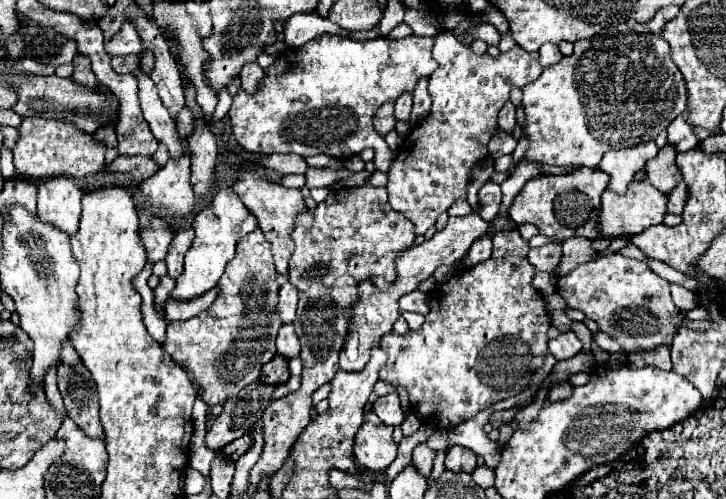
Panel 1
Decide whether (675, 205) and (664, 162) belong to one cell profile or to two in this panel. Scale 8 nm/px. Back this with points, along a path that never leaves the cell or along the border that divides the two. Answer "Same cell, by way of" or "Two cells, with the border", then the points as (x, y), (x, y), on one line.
Two cells, with the border (668, 195), (670, 195), (670, 192), (672, 192), (672, 190), (675, 189), (675, 187), (681, 181), (683, 181)

